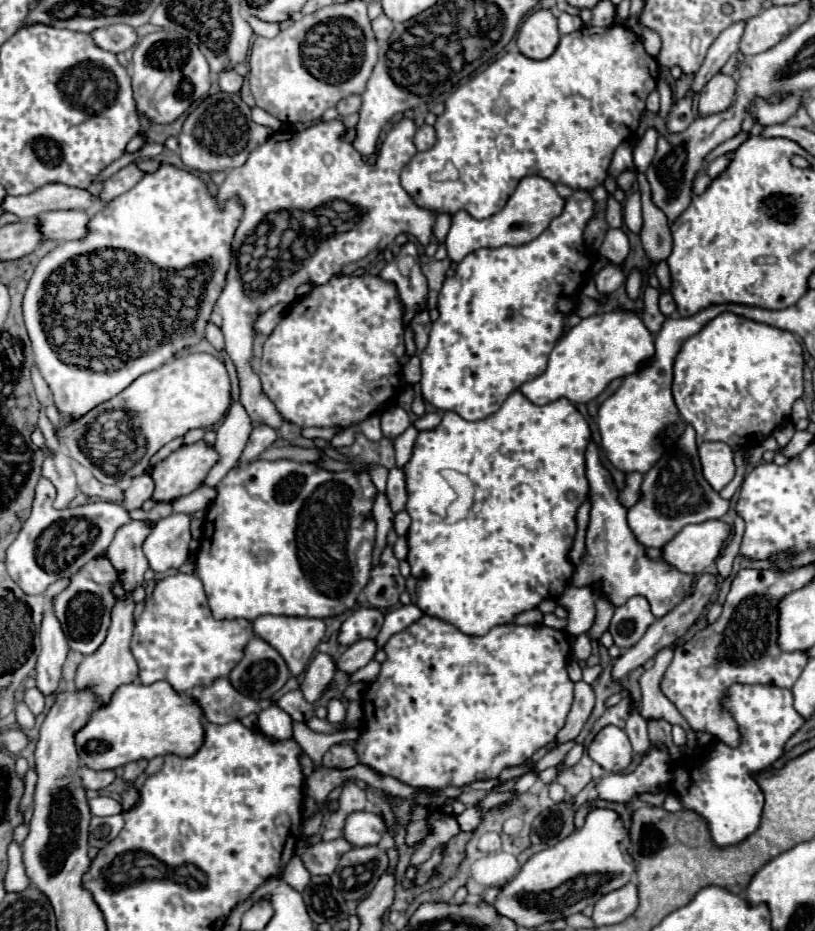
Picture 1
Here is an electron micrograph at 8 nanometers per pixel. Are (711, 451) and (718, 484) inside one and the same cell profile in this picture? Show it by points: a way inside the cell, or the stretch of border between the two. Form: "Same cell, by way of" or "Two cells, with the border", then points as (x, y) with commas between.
Same cell, by way of (710, 468)

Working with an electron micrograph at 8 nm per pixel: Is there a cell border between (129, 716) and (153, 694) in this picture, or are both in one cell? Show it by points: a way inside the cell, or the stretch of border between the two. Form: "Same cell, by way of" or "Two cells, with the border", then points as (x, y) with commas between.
Same cell, by way of (135, 722)

